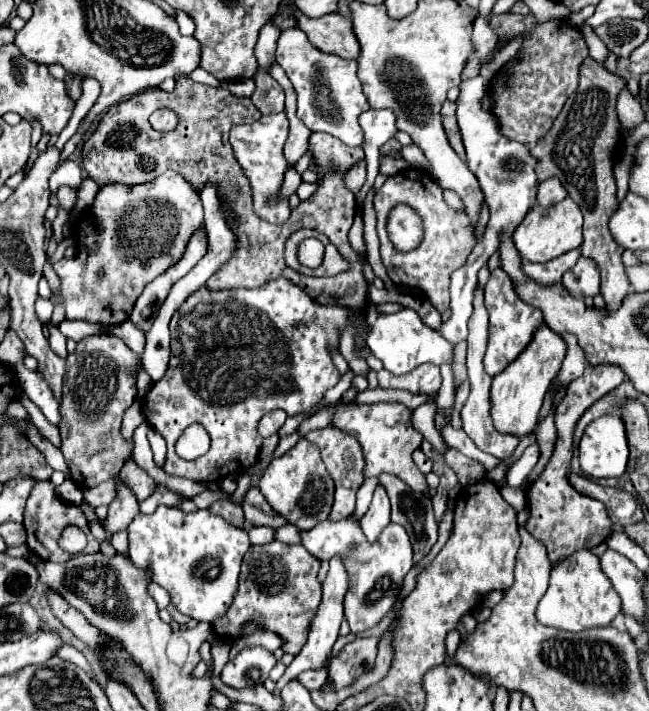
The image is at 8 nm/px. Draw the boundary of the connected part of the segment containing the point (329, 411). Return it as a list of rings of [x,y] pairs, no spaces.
[[[328,407],[327,409],[321,410],[309,419],[305,420],[297,428],[297,431],[301,437],[305,437],[313,430],[325,428],[331,424],[333,413],[335,413],[334,407]]]

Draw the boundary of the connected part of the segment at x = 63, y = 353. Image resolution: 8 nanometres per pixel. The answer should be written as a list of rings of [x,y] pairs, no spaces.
[[[49,325],[49,331],[51,331],[51,335],[49,335],[49,343],[51,343],[51,349],[55,351],[55,353],[59,353],[59,357],[67,357],[67,349],[65,349],[65,337],[61,335],[61,331],[55,327],[55,325]]]

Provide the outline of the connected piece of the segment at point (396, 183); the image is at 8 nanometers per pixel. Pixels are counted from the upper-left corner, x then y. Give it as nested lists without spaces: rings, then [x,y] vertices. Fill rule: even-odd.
[[[407,169],[403,173],[397,173],[385,181],[385,185],[375,191],[375,213],[377,213],[377,233],[381,239],[381,259],[387,269],[389,279],[397,287],[417,289],[421,291],[431,305],[443,313],[449,309],[449,277],[455,269],[459,269],[469,253],[475,247],[475,233],[471,231],[471,221],[465,213],[459,213],[443,201],[443,189],[431,181],[431,175],[423,169]],[[395,205],[409,205],[415,213],[423,219],[423,241],[413,251],[401,253],[391,251],[391,239],[387,235],[387,217],[391,213],[391,207]]]

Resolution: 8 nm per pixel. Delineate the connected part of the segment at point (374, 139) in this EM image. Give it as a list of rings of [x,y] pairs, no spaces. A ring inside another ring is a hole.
[[[369,109],[367,113],[361,113],[359,117],[359,125],[365,131],[365,159],[367,159],[367,178],[356,195],[359,209],[362,210],[364,200],[368,192],[373,188],[375,177],[377,177],[377,169],[379,169],[379,147],[389,141],[395,133],[395,115],[391,113],[391,109]]]

